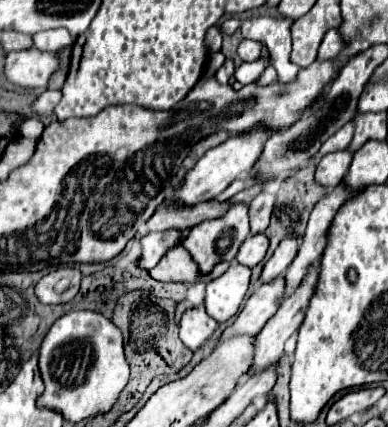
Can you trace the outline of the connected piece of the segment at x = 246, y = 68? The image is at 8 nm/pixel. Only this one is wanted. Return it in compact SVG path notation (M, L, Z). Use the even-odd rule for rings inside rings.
M258 57L256 61L252 61L252 63L242 63L238 69L236 69L236 73L234 73L234 77L242 83L242 85L248 85L248 83L252 83L252 81L256 81L260 75L262 75L262 71L266 69L266 59L268 57Z

